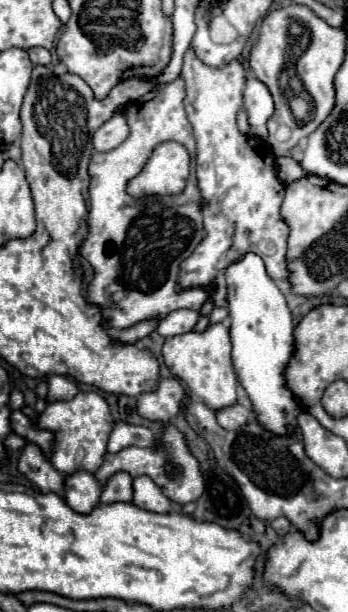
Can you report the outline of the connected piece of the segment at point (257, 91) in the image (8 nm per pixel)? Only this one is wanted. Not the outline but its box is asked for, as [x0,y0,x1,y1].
[243,76,275,140]

